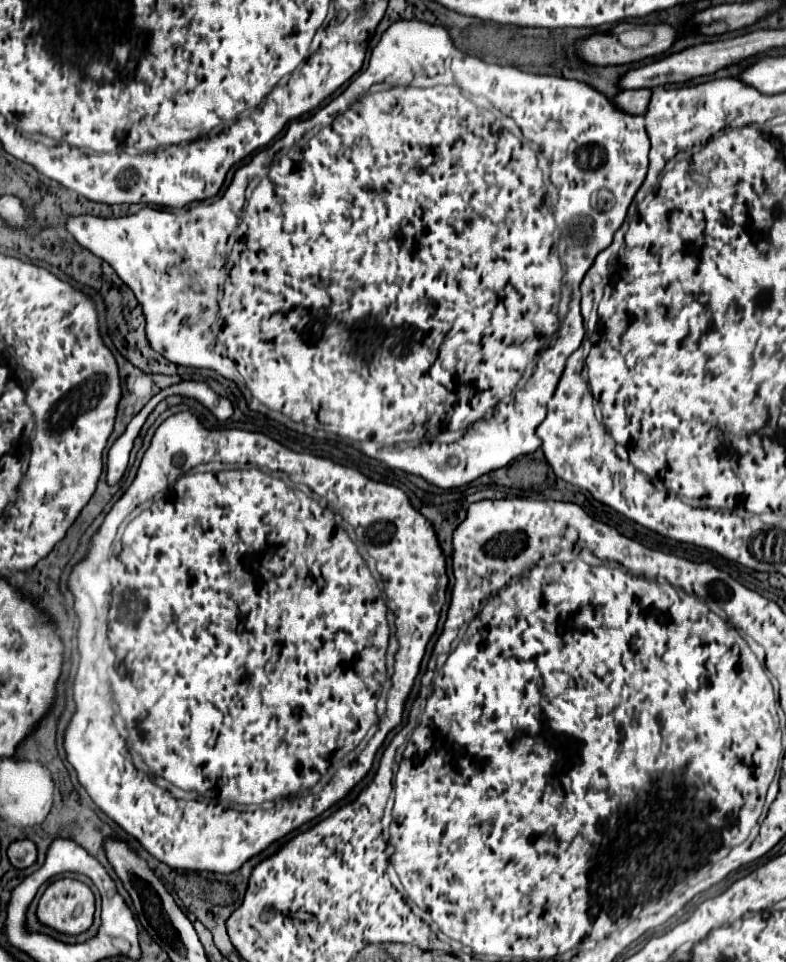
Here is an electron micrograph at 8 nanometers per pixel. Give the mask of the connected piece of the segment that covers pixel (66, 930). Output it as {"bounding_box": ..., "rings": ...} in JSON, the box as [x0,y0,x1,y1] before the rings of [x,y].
{"bounding_box":[37,879,95,935],"rings":[[[75,879],[53,881],[37,905],[41,925],[63,935],[81,935],[93,925],[95,897],[91,889]]]}

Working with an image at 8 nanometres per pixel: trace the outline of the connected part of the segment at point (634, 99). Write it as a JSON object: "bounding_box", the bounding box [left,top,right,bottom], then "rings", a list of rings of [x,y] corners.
{"bounding_box":[615,89,651,115],"rings":[[[629,89],[629,91],[619,93],[615,97],[615,103],[621,109],[625,109],[625,113],[643,115],[649,105],[649,97],[651,97],[651,89]]]}

